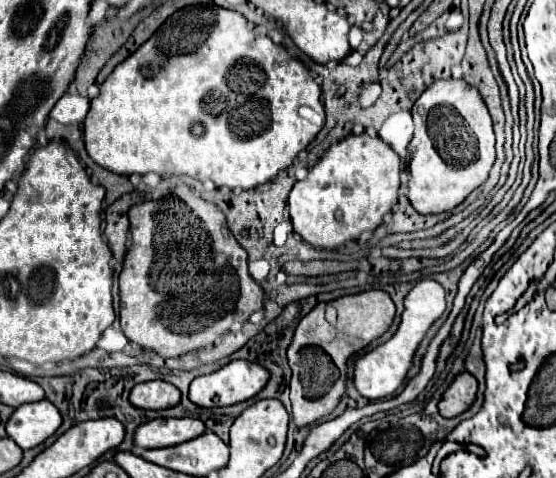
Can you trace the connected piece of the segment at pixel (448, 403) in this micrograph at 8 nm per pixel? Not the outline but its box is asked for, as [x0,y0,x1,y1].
[439,372,477,418]

